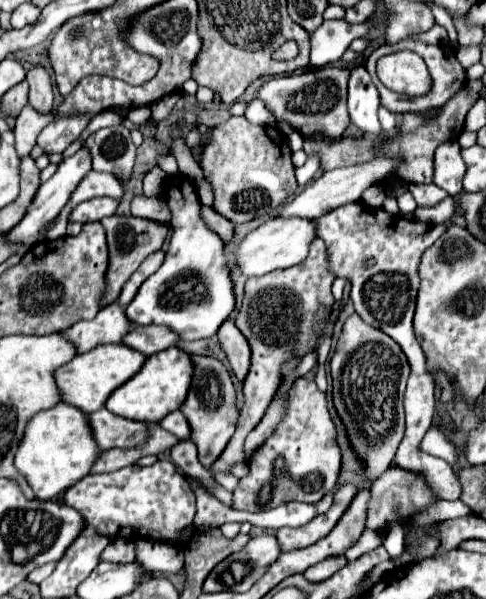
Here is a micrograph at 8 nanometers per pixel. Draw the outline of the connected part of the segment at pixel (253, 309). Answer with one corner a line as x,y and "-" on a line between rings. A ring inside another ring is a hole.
316,238
304,262
284,270
274,270
258,278
250,278
246,282
246,296
242,308
236,314
236,328
242,330
242,334
246,336
252,348
252,366
248,378
244,380
244,406
240,408
236,432
226,444
220,458
210,466
212,476
216,472
230,474
230,468
242,462
246,434
264,416
264,410
268,408
268,402
272,400
272,394
276,392
276,386
280,382
282,362
286,362
296,354
308,354
316,348
316,338
310,336
310,320
318,304
326,304
326,306
334,304
330,292
334,280
336,274
328,270
326,244
322,238
-
280,290
288,290
288,292
280,292

